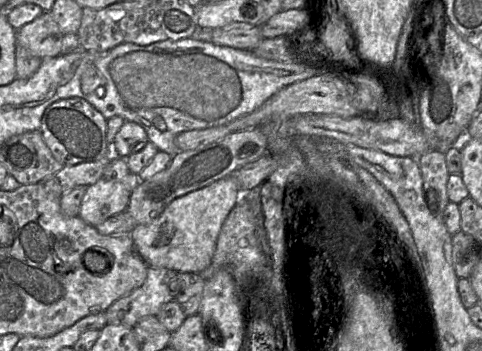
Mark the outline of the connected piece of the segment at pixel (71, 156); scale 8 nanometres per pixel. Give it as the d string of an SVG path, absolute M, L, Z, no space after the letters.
M67 98L51 104L44 112L40 132L54 158L64 166L99 161L111 156L106 139L107 119L82 98Z

